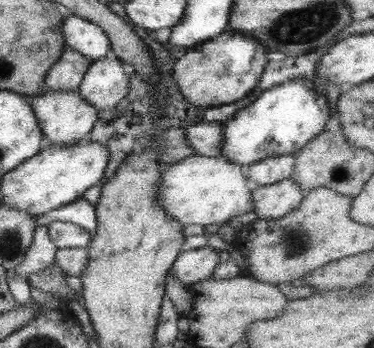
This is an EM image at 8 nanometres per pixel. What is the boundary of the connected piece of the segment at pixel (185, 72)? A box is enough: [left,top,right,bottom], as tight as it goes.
[172,32,268,108]

